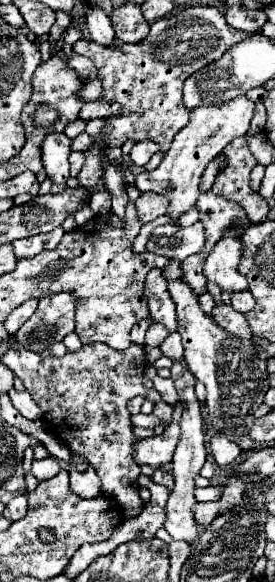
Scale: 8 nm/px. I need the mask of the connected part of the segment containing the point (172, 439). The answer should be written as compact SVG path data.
M169 424L165 434L139 440L135 444L135 462L149 464L153 470L167 466L173 460L173 452L179 440L179 424Z

